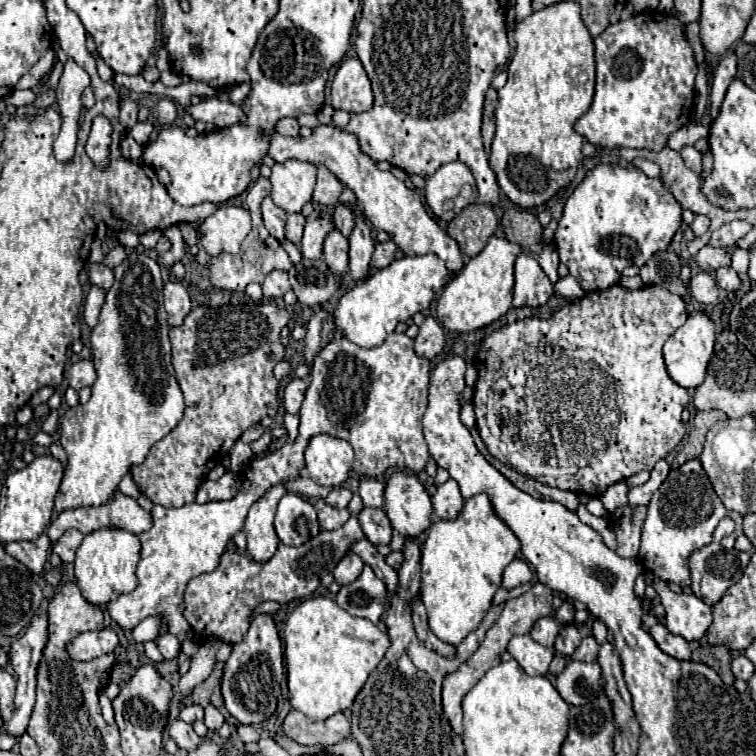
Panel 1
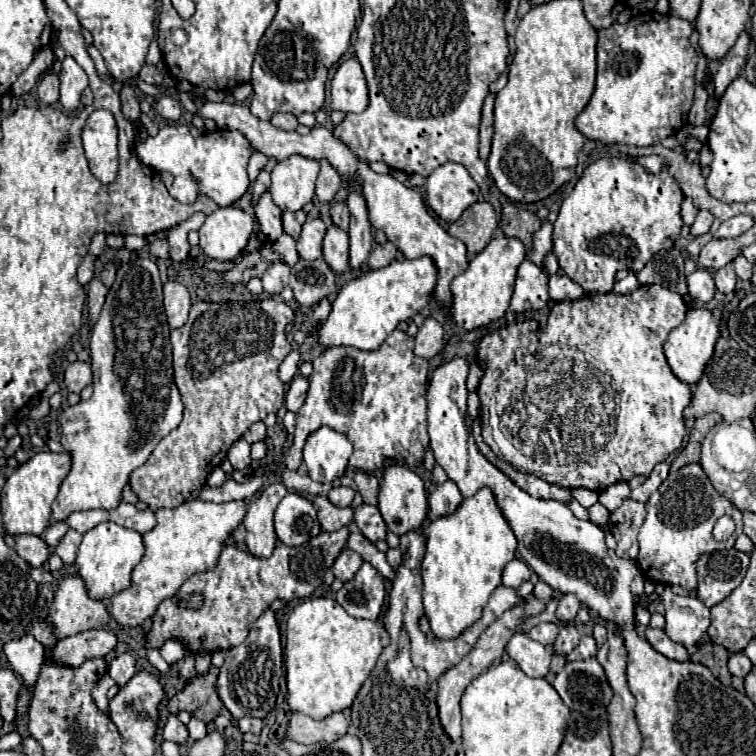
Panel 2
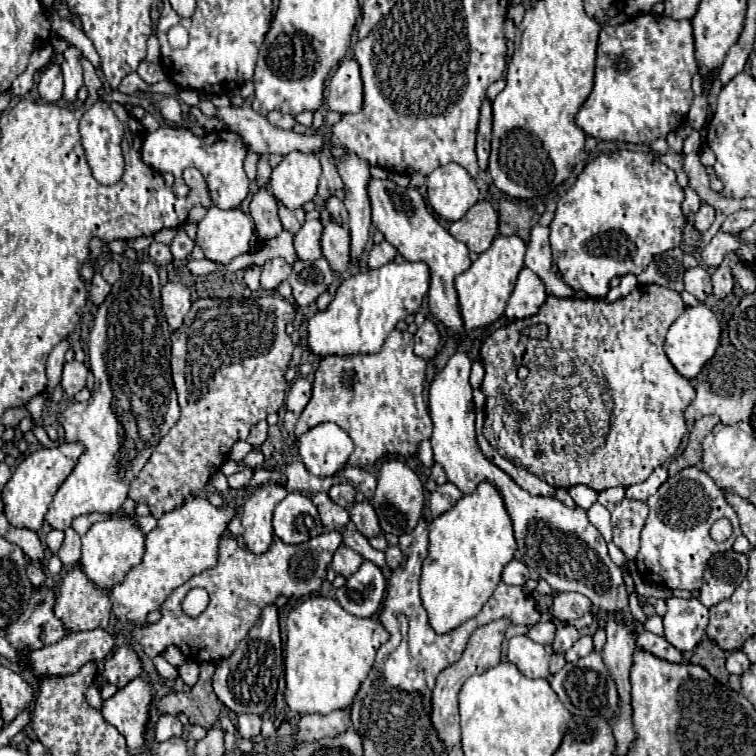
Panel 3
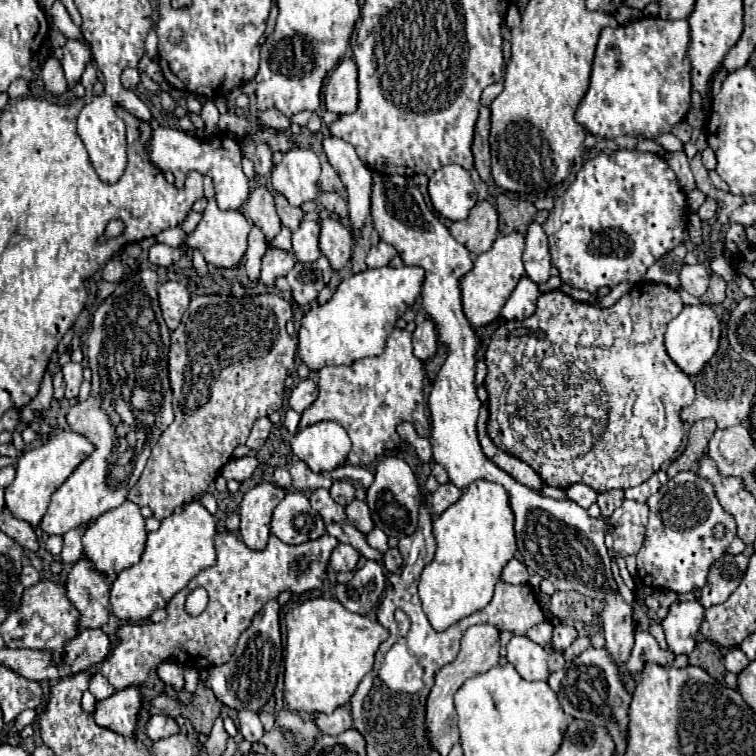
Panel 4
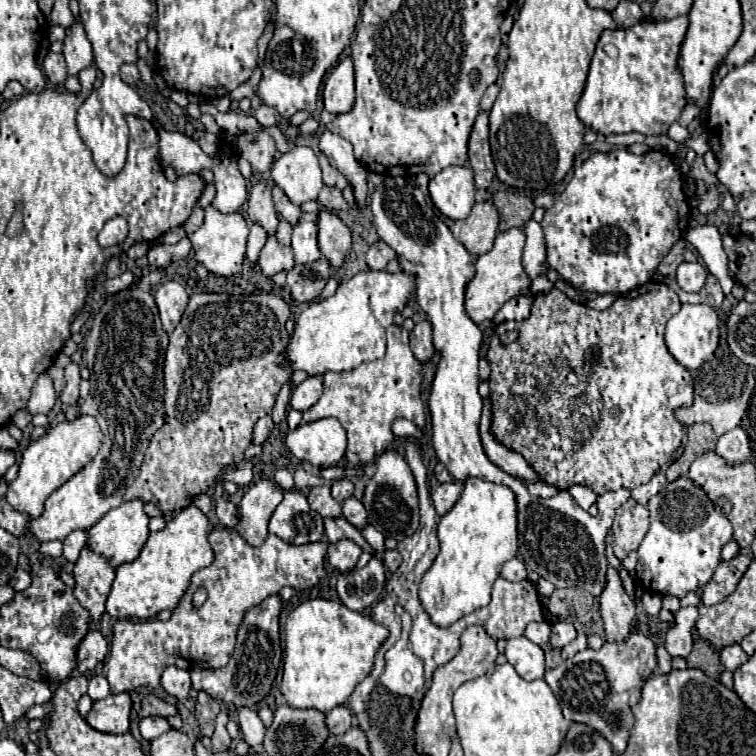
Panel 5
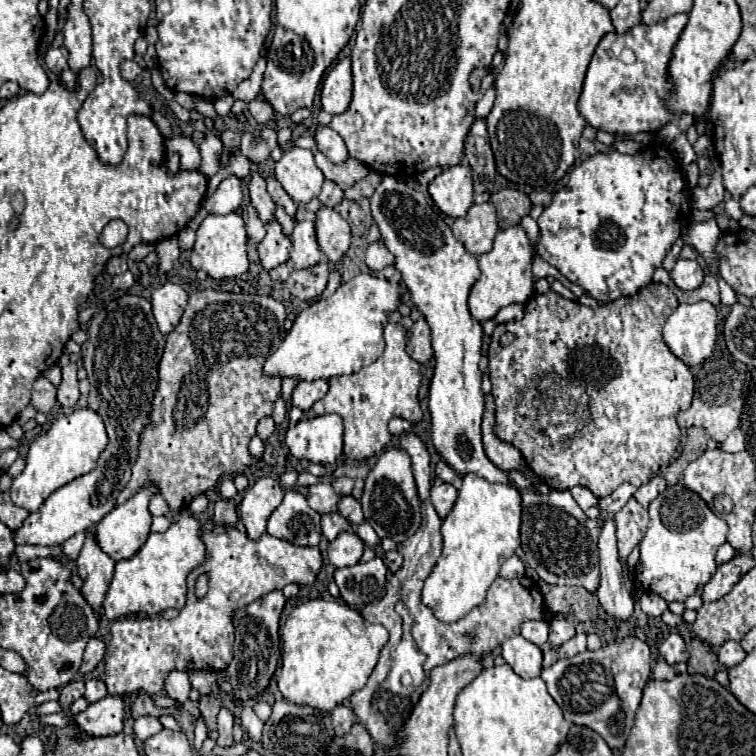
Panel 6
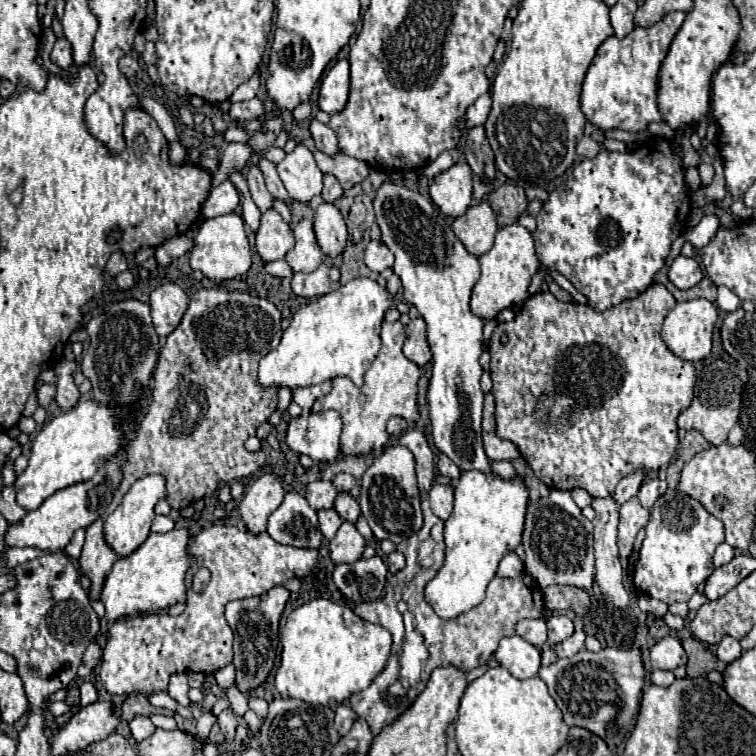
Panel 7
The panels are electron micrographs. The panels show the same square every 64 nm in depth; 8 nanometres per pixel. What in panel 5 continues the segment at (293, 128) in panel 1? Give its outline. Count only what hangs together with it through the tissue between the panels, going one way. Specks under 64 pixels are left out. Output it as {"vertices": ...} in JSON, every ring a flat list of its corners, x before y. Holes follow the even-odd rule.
{"vertices":[[258,106,258,110,254,112,254,116,256,116,256,120,262,126,276,126,276,124,282,122,282,116,274,108,270,108,270,106]]}

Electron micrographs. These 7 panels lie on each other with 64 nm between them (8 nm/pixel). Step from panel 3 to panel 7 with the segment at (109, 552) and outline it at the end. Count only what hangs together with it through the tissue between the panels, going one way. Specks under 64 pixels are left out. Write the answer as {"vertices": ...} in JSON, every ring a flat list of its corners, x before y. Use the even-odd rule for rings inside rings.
{"vertices":[[146,476,142,480,138,480,130,492,124,496,122,504,106,518,104,522,104,540,106,544,122,558,132,554,150,534,150,526,154,520,154,504,166,496,166,482,162,476]]}

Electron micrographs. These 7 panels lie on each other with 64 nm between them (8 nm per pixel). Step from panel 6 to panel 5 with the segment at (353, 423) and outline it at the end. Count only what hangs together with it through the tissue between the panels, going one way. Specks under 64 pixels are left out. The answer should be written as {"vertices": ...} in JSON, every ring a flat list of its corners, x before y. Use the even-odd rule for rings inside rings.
{"vertices":[[390,326,386,330,388,334,388,350,386,356,374,362,364,362,356,368,352,368,352,372,324,372,322,382,324,382,324,392,320,396,320,400,304,412,304,422,312,422,312,420,320,420,320,418,336,418,346,430,348,438,348,446,345,458,352,464,368,464,372,462,376,456,380,456,382,452,392,448,394,442,394,434,392,434,392,422,396,418,408,418,412,420,418,428,424,428,426,418,424,418,424,404,420,398,422,392,422,364,414,358,412,350,410,350,410,334,402,328,402,326]]}

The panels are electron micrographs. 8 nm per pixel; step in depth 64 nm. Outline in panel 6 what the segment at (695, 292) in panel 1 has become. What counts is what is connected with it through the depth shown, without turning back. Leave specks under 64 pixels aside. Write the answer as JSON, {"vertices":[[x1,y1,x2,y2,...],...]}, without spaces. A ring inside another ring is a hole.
{"vertices":[[680,258,672,270,672,280,680,290,696,290,704,280,704,270,696,260]]}

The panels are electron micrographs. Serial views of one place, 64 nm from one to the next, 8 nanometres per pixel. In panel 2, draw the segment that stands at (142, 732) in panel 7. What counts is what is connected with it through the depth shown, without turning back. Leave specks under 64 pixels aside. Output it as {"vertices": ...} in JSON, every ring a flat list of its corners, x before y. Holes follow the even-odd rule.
{"vertices":[[170,716,170,718,168,718,168,722,166,722,164,730,162,730,162,736,164,736,164,740,176,742,176,744,180,744,180,746,186,746,186,744,192,744,192,742,194,742,194,740,190,738,190,734,188,734,186,724,182,724,176,716]]}

